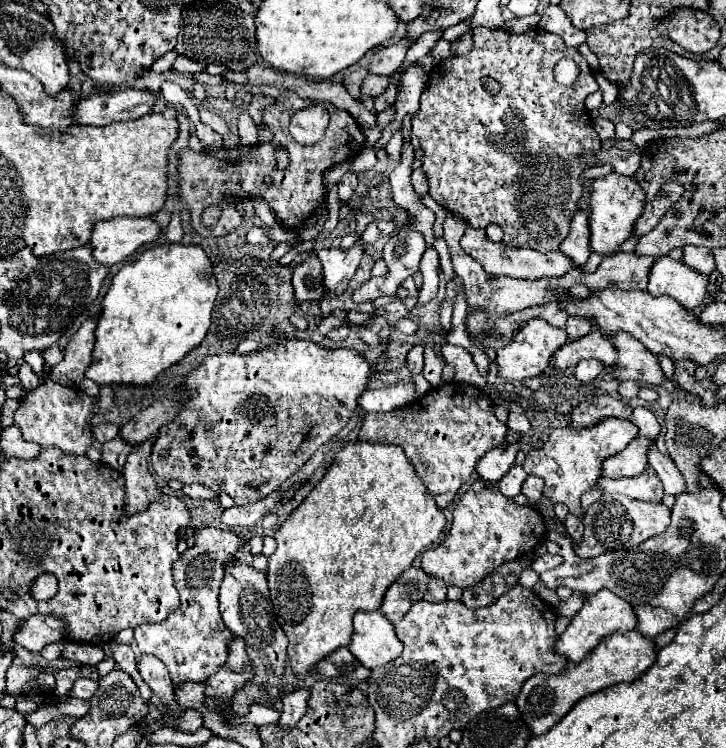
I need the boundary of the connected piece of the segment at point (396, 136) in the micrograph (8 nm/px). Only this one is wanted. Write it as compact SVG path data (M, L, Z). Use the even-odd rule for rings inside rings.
M401 129L396 130L386 146L386 152L391 160L397 161L401 157L403 138Z

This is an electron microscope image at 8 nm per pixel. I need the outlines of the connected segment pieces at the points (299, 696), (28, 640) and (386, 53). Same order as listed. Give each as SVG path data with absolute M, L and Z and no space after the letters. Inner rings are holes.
M302 688L302 690L294 690L294 692L290 692L290 694L286 694L282 698L282 714L280 714L280 720L278 720L280 728L292 728L292 726L296 726L296 722L306 712L306 700L308 700L308 696L310 696L310 690Z
M34 614L24 620L12 634L14 644L20 644L30 652L40 652L46 644L52 644L62 638L66 638L64 622L56 620L54 616L42 614Z
M402 38L398 40L396 44L392 46L386 46L386 48L378 48L376 54L372 56L370 60L370 72L372 74L378 74L378 76L388 76L392 72L396 72L402 62L404 62L404 56L408 52L408 48L412 46L414 42L408 40L408 38Z

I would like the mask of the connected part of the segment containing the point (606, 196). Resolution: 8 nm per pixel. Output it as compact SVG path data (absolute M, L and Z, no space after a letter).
M610 172L602 178L594 178L590 184L590 246L600 254L618 252L618 246L632 236L634 222L644 208L644 190L638 186L634 176Z

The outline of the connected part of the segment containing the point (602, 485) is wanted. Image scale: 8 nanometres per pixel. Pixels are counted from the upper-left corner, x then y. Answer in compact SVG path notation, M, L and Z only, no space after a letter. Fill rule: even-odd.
M648 466L640 476L632 478L600 478L596 486L602 490L602 494L624 494L634 500L644 500L644 502L662 502L664 496L664 486L662 480L658 478L656 470Z

